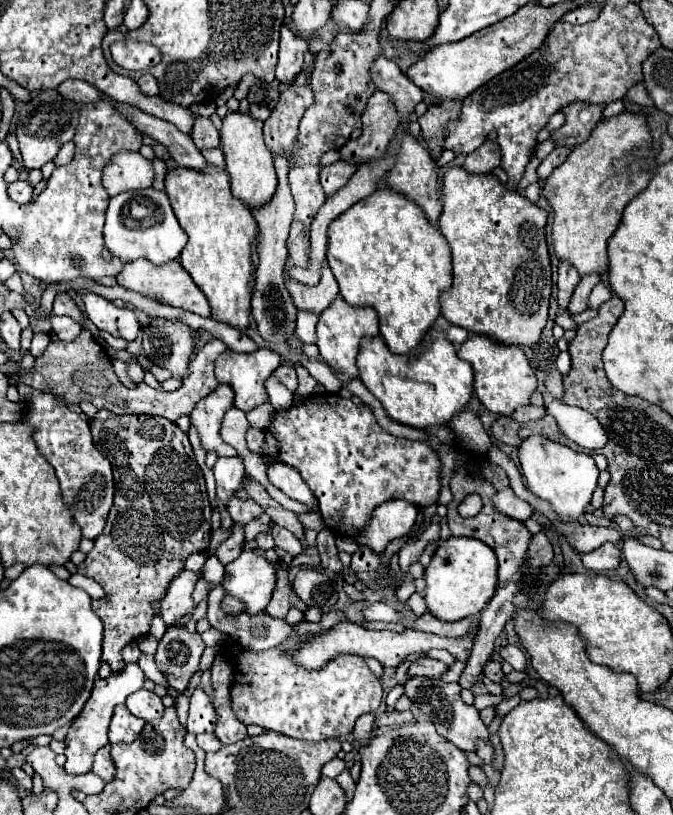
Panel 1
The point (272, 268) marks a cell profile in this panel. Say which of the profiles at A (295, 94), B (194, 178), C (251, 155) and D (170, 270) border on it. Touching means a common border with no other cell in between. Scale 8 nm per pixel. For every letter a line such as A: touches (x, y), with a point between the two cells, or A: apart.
A: touches (282, 153)
B: touches (256, 223)
C: touches (276, 184)
D: apart

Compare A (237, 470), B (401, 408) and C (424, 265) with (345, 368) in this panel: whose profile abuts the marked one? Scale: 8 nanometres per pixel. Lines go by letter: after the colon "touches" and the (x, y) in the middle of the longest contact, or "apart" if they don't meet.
A: apart
B: touches (358, 351)
C: touches (363, 306)

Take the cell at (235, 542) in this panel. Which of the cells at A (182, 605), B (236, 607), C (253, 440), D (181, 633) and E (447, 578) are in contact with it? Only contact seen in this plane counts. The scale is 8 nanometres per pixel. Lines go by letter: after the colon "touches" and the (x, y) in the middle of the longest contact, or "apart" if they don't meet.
A: apart
B: apart
C: apart
D: apart
E: apart

